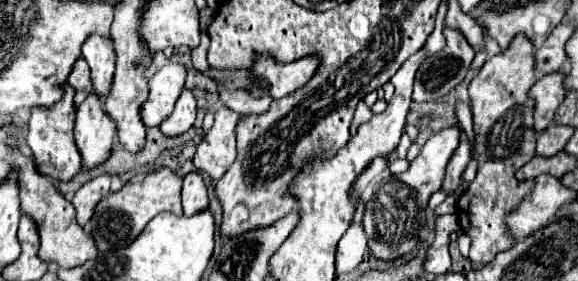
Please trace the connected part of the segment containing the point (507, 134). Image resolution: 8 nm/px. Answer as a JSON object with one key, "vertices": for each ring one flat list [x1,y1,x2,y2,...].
{"vertices":[[519,33,507,47,507,51,497,53,495,57,487,59,485,65,481,67,479,75,471,81,469,85,469,97,471,97,471,107,473,107,473,129,477,133,477,145,475,145,475,159,479,161,479,171,475,181,471,183,469,191,465,191,459,201,457,201,457,217,461,223,461,229,465,235,471,237,471,249,469,249,469,259,473,263,489,263,499,251,511,249,517,239,509,233,507,227,507,215,513,213,521,205,521,201,533,191,535,180,517,181,515,173,521,169,525,163,529,163,535,157,535,147,537,147,537,133,533,129,533,113,535,113,535,99,529,97,529,89,537,81,535,77,535,47,533,41]]}

